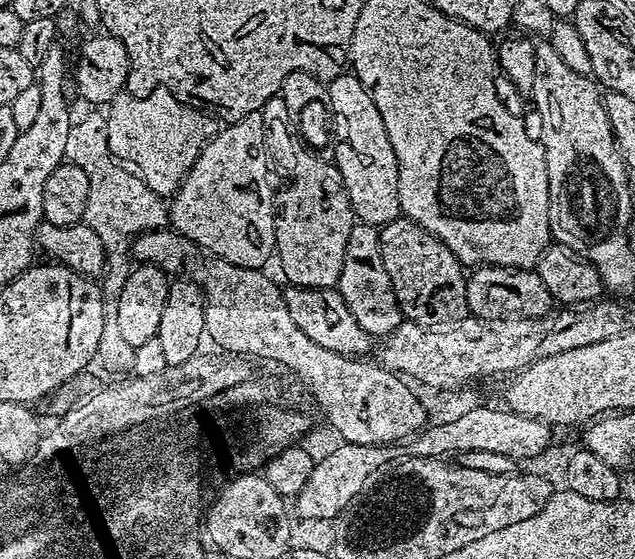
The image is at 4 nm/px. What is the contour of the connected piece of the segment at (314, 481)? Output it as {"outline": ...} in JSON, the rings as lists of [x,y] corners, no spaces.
{"outline":[[[344,444],[334,455],[315,462],[306,487],[294,498],[294,513],[308,521],[328,521],[340,517],[348,504],[368,485],[368,480],[383,467],[387,461],[399,462],[405,456],[405,446],[394,445],[349,445]]]}

